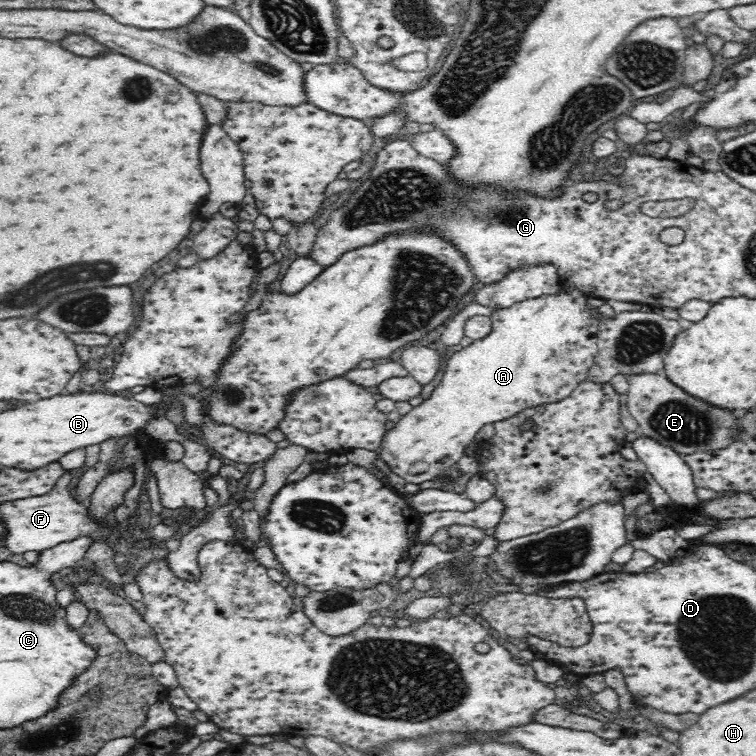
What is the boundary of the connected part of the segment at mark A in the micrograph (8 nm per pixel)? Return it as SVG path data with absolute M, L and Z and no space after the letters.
M561 289L555 295L544 295L538 298L522 300L522 302L515 302L508 308L501 308L493 311L491 314L492 328L488 336L475 340L469 346L463 347L460 351L456 351L449 357L444 368L439 384L432 390L431 395L422 401L420 406L416 406L410 414L402 415L401 419L396 424L387 430L384 436L384 443L379 448L379 458L399 477L402 477L405 482L413 482L414 484L421 484L427 480L433 480L439 473L450 468L464 456L464 450L473 442L476 432L484 426L484 424L493 424L495 422L506 420L511 416L519 414L526 408L533 408L543 404L550 404L564 400L575 391L575 388L583 381L588 379L588 371L594 364L594 359L599 356L599 348L597 347L597 334L599 331L599 320L594 319L588 313L588 305L593 306L586 295L574 289Z

